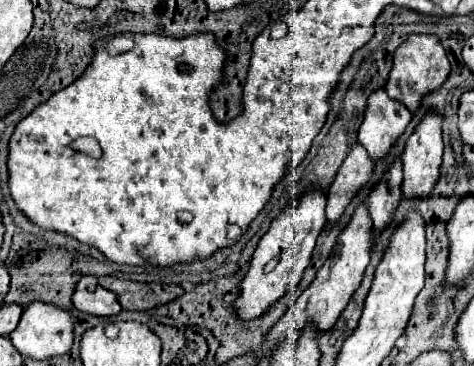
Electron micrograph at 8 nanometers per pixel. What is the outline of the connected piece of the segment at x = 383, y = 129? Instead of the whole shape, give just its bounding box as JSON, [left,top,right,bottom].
[358,90,412,162]

